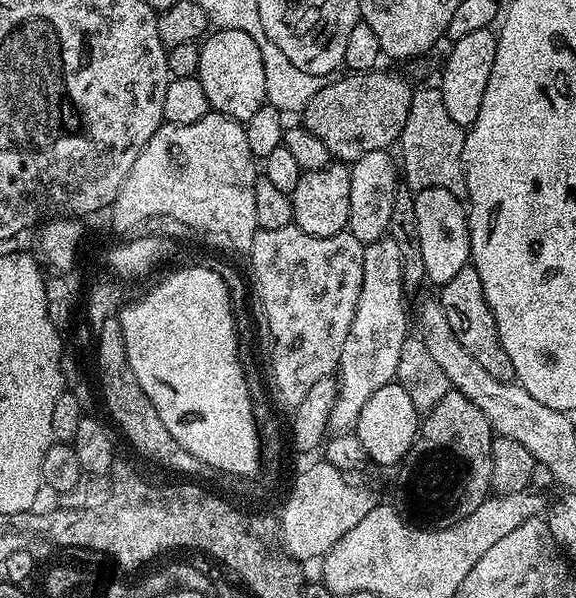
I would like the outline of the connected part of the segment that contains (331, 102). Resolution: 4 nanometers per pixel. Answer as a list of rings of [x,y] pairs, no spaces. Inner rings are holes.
[[[371,70],[368,72],[350,72],[346,76],[339,75],[339,80],[331,79],[308,102],[308,106],[300,113],[301,127],[306,128],[330,151],[331,157],[338,162],[353,162],[364,158],[364,154],[384,152],[399,143],[404,122],[408,122],[408,110],[414,98],[415,89],[402,76],[396,73],[382,72],[383,70]]]

